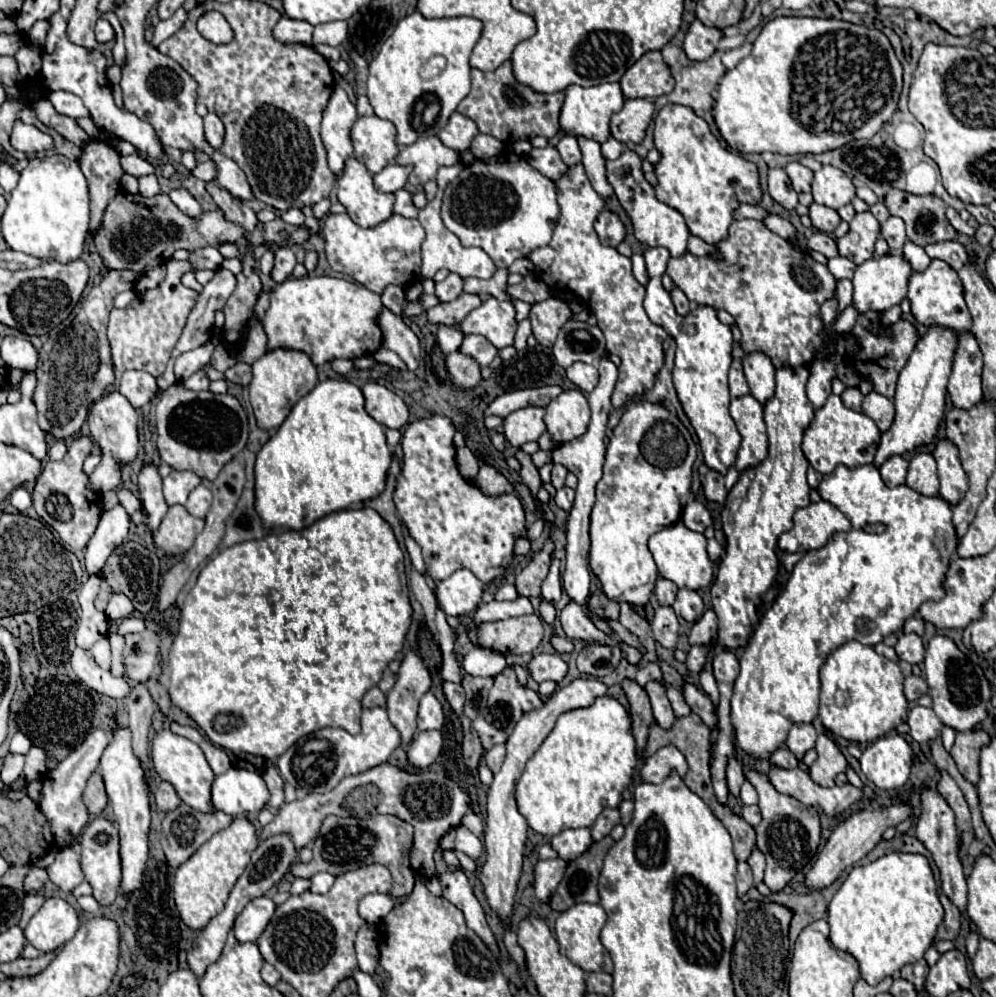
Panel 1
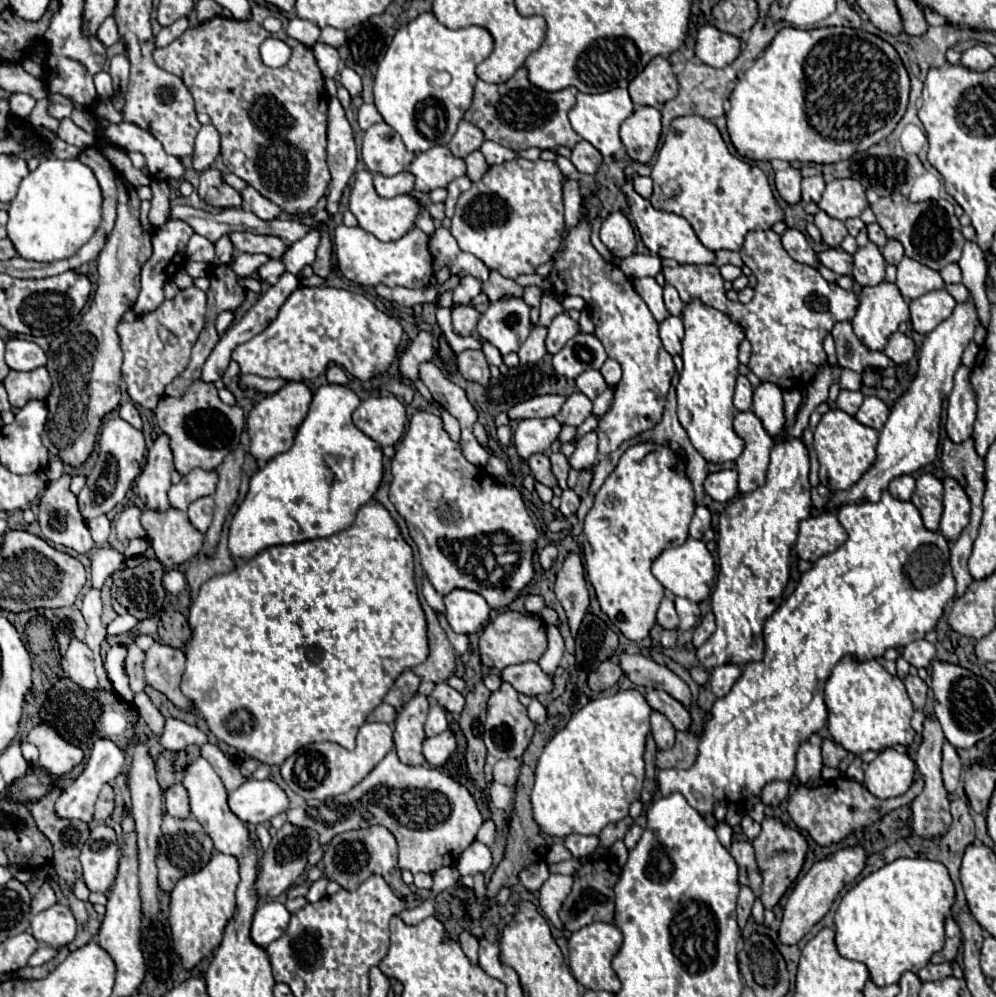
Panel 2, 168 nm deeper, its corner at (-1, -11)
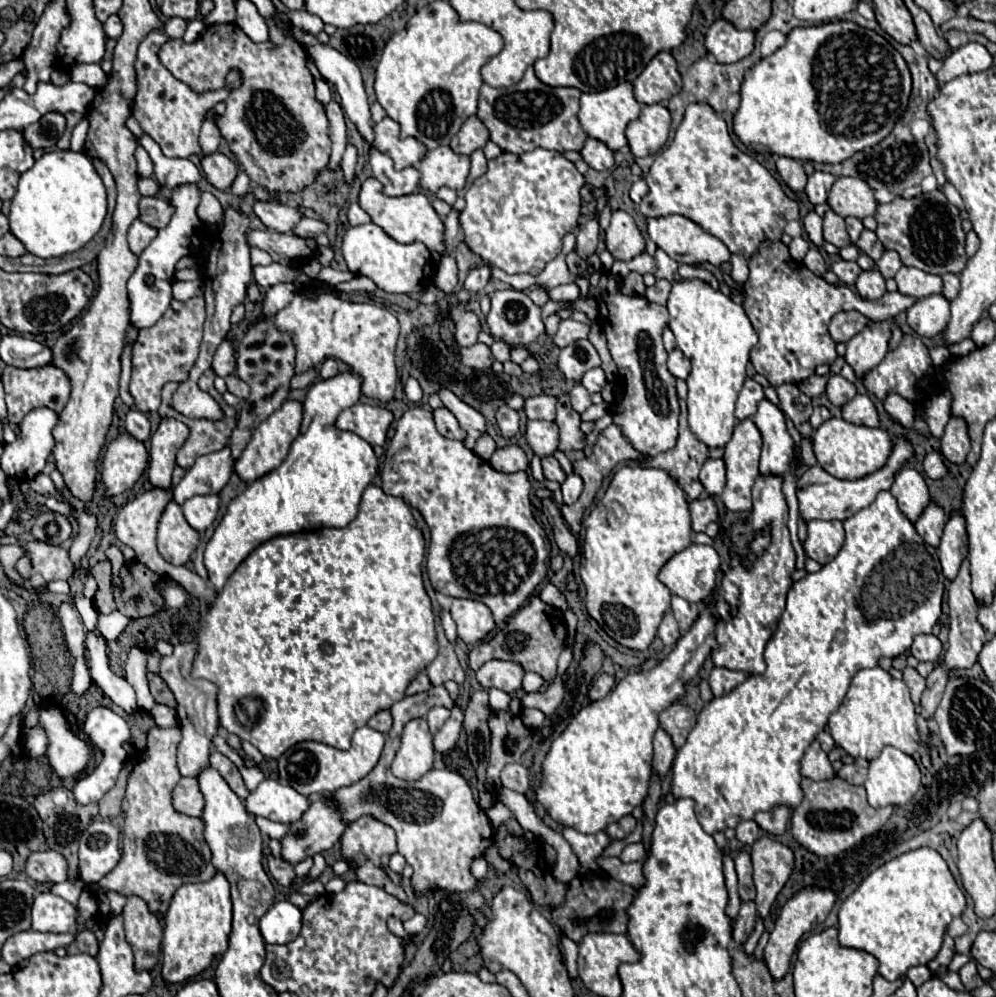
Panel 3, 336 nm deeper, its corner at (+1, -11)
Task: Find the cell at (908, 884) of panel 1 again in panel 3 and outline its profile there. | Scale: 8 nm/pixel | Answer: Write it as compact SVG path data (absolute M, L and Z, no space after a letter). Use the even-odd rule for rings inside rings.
M927 846L905 852L875 872L839 908L841 946L865 950L879 960L879 974L897 980L909 968L927 964L941 948L947 924L965 910L965 894L957 886L947 862Z

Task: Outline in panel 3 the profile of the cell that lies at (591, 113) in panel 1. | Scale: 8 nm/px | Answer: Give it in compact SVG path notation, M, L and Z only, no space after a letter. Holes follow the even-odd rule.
M621 82L615 88L607 88L593 94L581 94L581 110L579 110L579 122L583 130L595 138L605 142L611 150L619 150L627 144L625 128L631 120L637 120L641 112L641 104L633 96L633 86L629 82Z

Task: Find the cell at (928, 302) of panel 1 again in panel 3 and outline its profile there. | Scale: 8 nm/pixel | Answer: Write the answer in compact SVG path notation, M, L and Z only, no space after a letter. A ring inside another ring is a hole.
M941 294L921 298L907 310L907 324L919 336L931 338L941 334L941 330L945 330L945 322L949 322L949 300Z

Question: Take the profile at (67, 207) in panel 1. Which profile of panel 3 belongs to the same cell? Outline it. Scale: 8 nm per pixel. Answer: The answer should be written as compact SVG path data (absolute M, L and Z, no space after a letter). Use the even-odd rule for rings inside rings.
M53 150L21 174L17 194L11 200L9 224L27 252L39 258L57 258L83 248L101 230L105 214L105 186L91 158L83 152Z

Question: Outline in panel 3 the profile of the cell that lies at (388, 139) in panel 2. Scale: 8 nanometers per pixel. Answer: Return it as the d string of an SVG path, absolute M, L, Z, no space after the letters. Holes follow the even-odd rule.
M389 116L375 124L375 148L387 154L395 162L397 170L419 166L421 158L427 154L427 148L421 146L417 138L401 138L399 124Z

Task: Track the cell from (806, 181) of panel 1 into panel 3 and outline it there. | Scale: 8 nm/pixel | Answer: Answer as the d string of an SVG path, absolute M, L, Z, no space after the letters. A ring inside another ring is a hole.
M815 172L813 176L809 176L809 182L805 186L805 192L807 192L809 200L813 204L825 204L827 196L829 196L829 190L831 190L835 180L837 178L833 174L827 174L827 172Z

